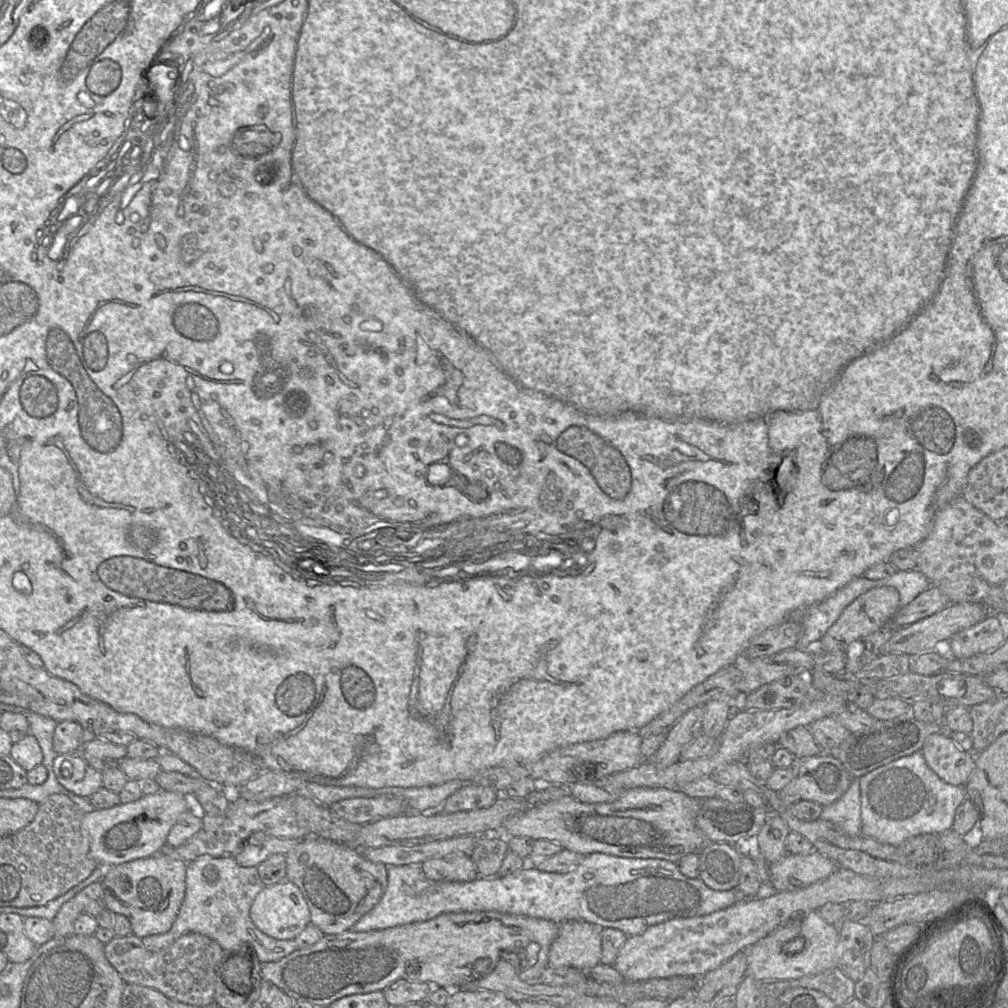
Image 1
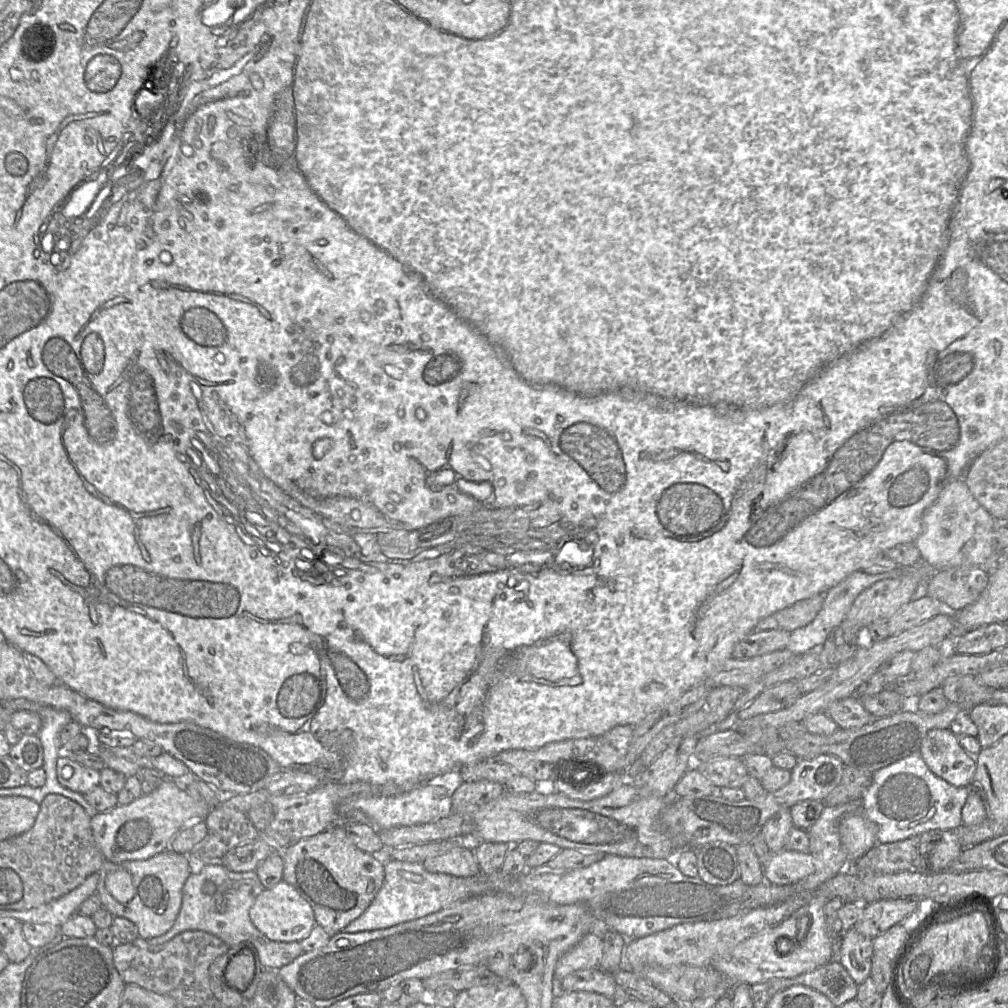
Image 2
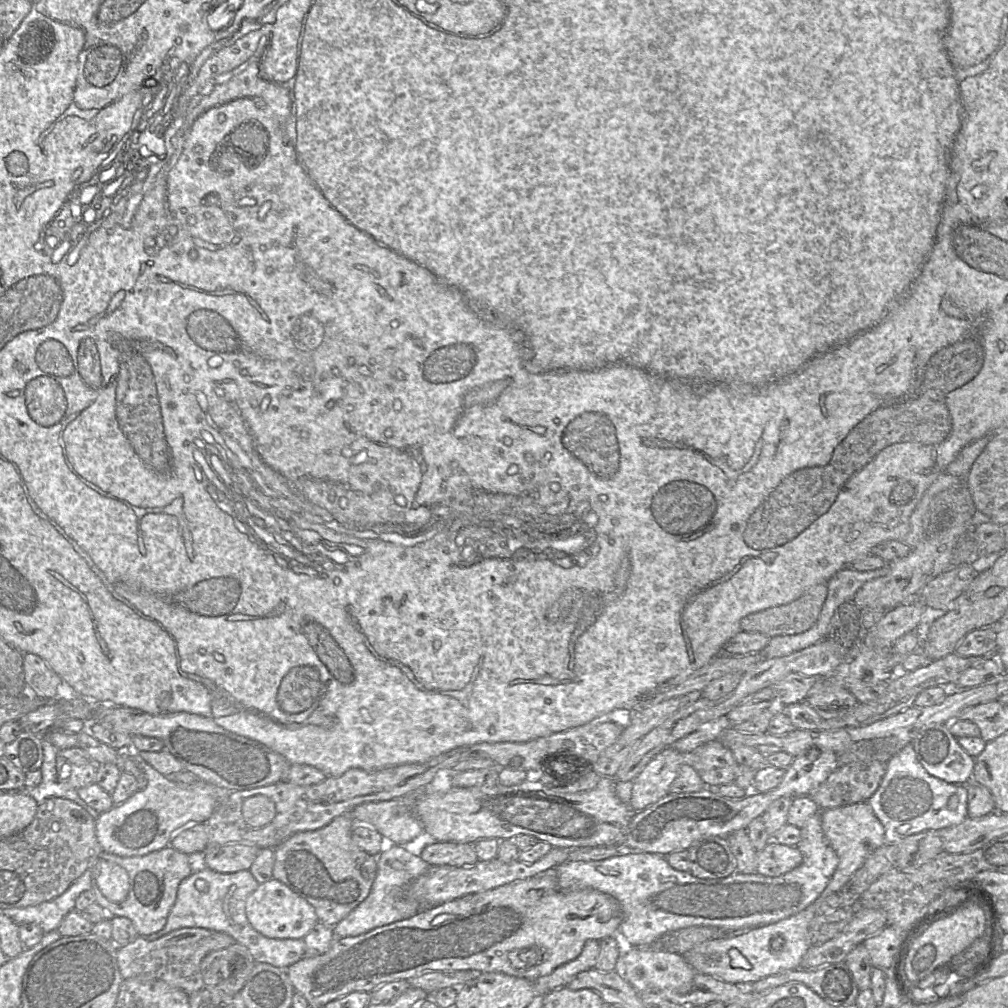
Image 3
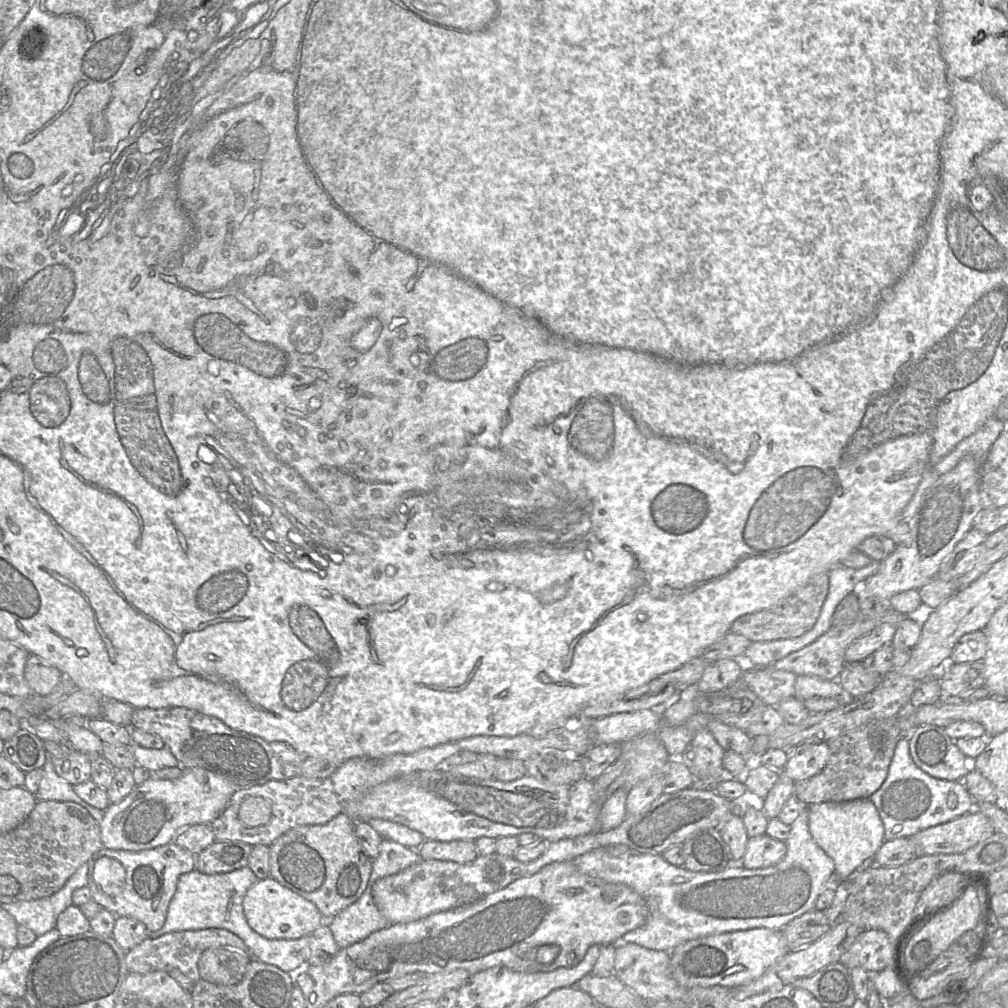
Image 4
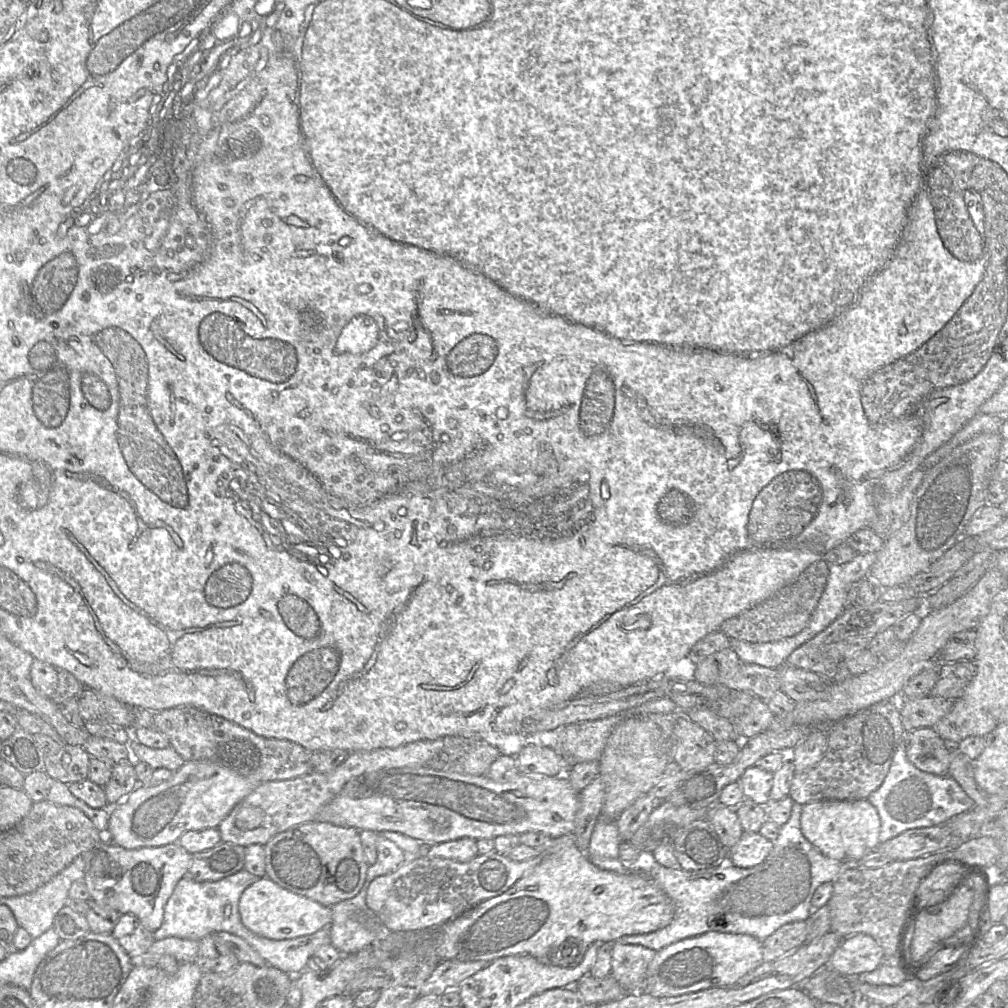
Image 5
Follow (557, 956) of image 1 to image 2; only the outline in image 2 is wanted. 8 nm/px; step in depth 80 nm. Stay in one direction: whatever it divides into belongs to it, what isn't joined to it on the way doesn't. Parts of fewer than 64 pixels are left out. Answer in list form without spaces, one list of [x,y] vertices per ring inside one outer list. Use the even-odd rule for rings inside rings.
[[[588,933],[568,952],[563,954],[556,964],[555,983],[577,970],[599,967],[603,956],[603,940],[594,933]]]

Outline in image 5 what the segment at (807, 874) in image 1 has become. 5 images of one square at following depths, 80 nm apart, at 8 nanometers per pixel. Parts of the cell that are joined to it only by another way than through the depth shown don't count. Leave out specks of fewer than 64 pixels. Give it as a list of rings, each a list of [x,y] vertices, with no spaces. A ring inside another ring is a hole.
[[[743,831],[739,841],[729,848],[729,861],[739,868],[762,863],[773,848],[773,842],[761,834]]]

